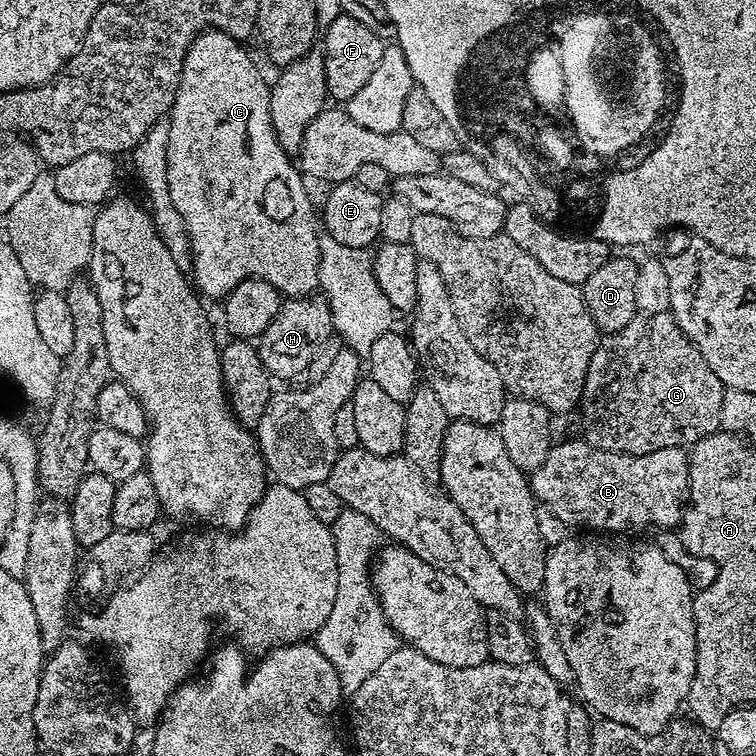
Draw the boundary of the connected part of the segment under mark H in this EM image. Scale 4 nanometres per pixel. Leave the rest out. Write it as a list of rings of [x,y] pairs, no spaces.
[[[323,295],[285,299],[278,314],[274,314],[274,322],[270,322],[270,326],[266,326],[266,330],[258,338],[262,366],[268,371],[269,377],[289,382],[294,374],[307,368],[314,354],[318,353],[319,346],[333,336],[331,307]]]

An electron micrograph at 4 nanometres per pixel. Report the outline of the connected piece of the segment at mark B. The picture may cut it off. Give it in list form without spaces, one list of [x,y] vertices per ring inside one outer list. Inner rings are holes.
[[[582,438],[553,443],[546,462],[531,473],[532,494],[566,525],[576,528],[597,528],[600,534],[620,534],[623,528],[672,528],[681,523],[686,511],[682,489],[688,479],[688,452],[683,448],[663,448],[641,456],[607,452],[590,446]]]

